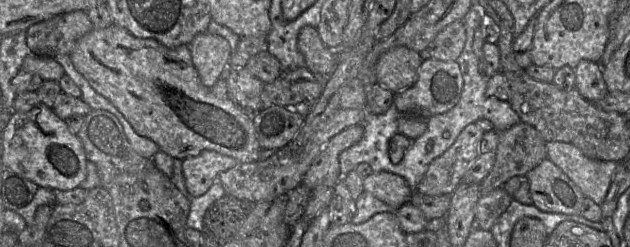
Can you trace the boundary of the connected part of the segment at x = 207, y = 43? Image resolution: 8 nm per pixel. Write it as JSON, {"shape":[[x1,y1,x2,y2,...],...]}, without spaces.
{"shape":[[206,31,196,35,188,46,202,84,206,87,213,86,223,70,230,66,232,50,229,42]]}

